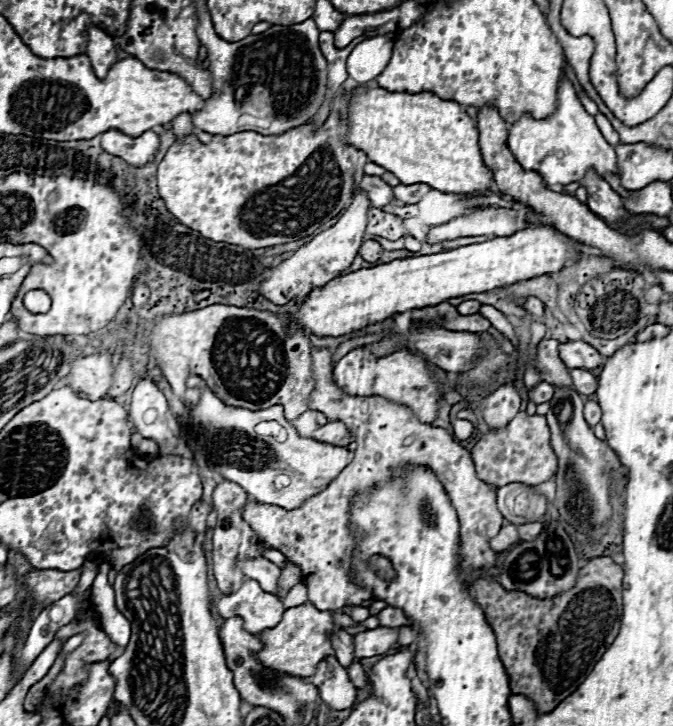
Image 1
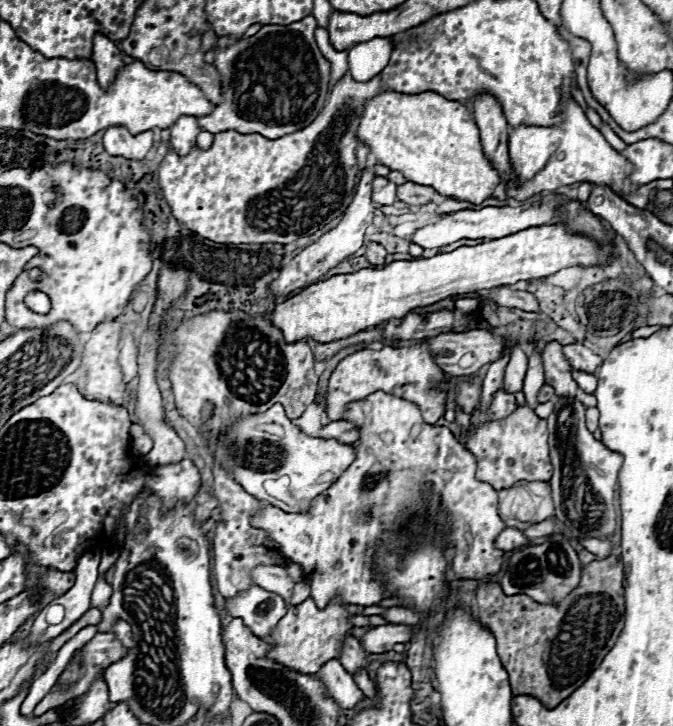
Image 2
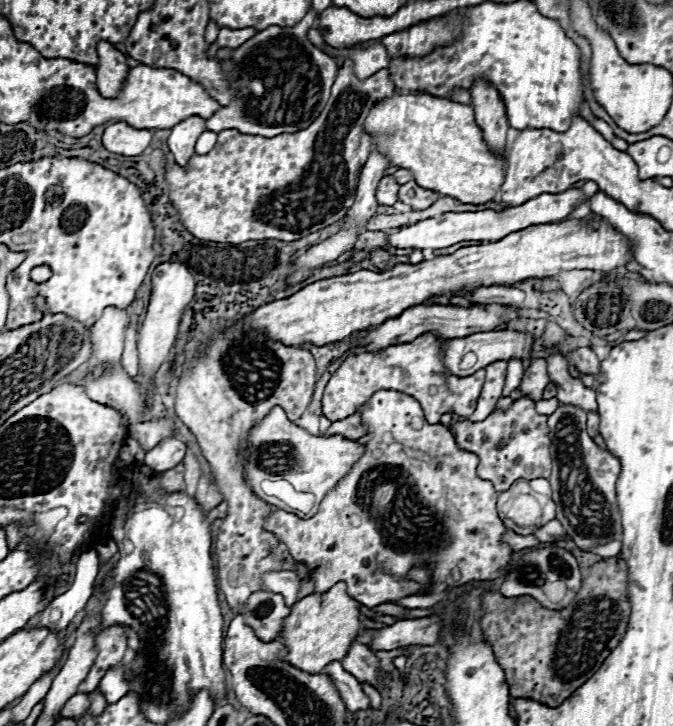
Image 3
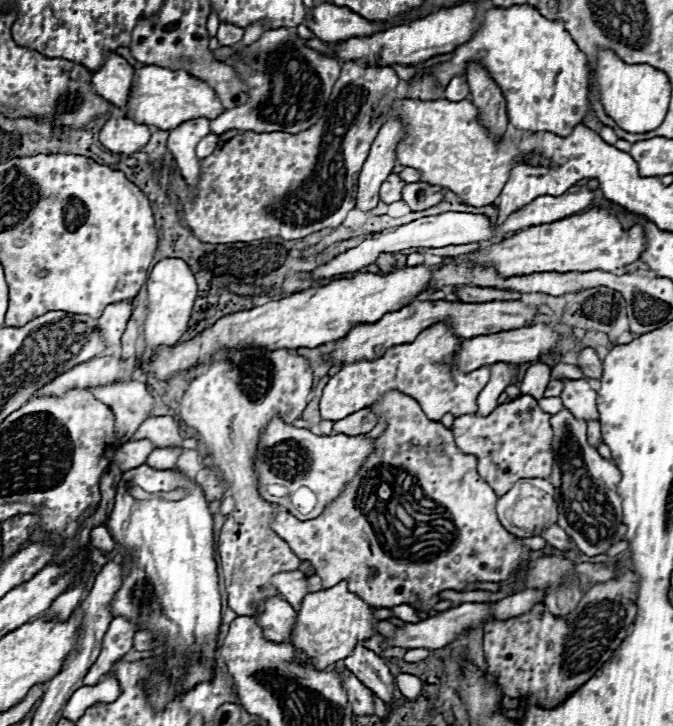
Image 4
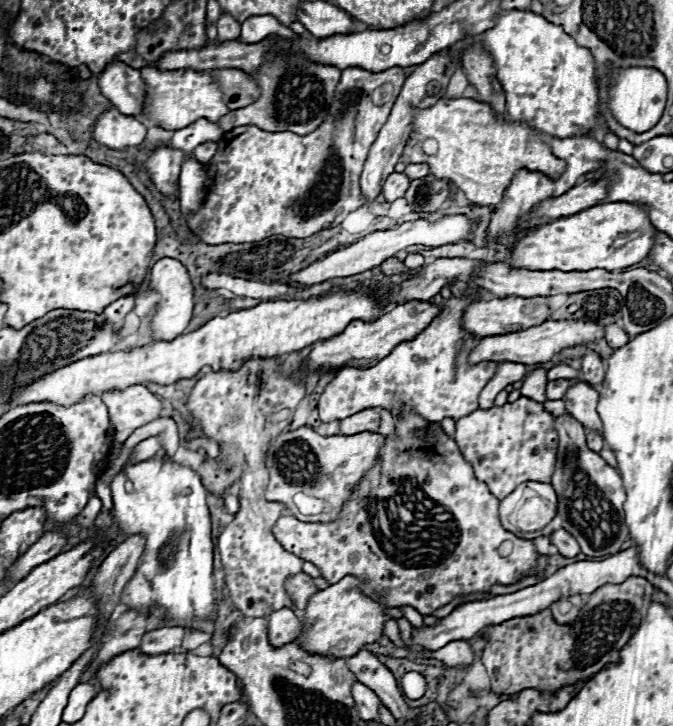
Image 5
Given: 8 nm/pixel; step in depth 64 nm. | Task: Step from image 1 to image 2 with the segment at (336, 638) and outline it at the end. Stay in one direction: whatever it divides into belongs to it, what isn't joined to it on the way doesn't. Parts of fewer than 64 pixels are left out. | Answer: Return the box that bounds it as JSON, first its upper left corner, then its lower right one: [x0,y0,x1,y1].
[340,636,368,674]

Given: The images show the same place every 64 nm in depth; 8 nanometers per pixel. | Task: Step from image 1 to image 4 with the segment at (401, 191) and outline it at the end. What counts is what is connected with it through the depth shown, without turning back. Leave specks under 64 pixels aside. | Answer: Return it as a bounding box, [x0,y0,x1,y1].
[402,182,444,212]

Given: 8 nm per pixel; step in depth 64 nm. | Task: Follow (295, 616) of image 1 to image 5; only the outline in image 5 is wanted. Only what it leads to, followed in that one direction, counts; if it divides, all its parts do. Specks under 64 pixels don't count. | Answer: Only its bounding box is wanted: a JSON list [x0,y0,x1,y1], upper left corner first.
[298,576,390,658]

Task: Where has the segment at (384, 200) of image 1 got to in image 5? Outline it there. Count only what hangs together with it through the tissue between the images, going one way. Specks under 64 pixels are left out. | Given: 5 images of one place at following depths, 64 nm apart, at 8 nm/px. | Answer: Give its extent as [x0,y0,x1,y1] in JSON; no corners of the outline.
[382,172,410,202]

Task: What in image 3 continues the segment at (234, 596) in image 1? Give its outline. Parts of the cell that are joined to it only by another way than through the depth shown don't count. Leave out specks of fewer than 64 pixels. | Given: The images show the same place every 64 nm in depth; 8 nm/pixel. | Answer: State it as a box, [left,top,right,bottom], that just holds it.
[240,590,290,642]

